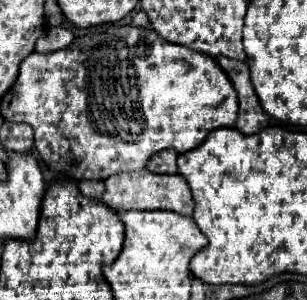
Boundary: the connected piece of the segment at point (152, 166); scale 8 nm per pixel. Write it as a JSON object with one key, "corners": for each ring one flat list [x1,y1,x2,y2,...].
{"corners":[[172,149,158,151,148,159,146,169,152,173,176,173,176,157,178,153]]}

